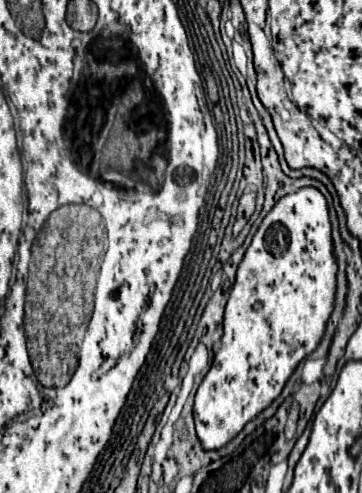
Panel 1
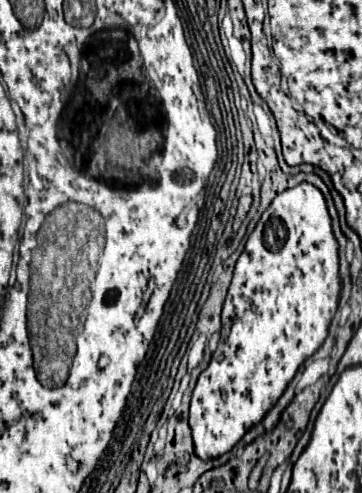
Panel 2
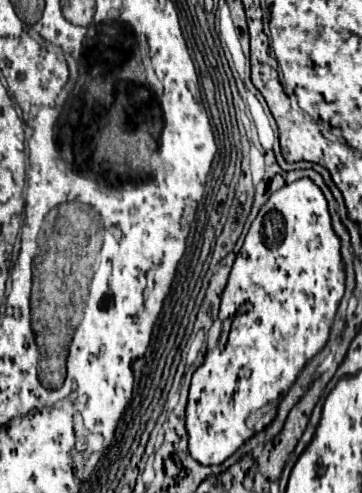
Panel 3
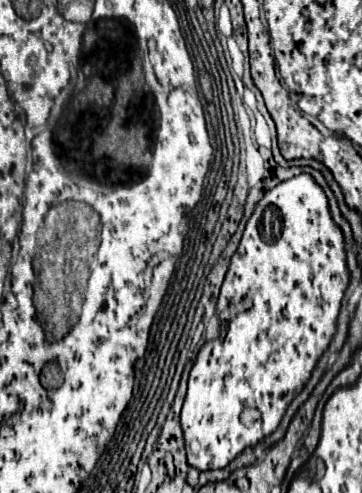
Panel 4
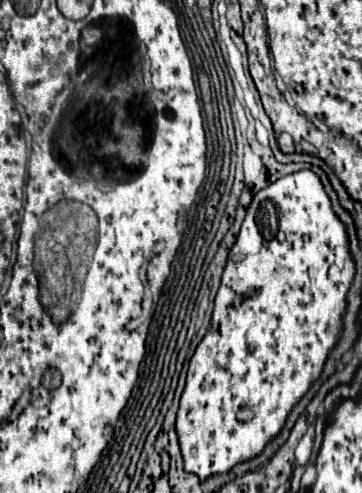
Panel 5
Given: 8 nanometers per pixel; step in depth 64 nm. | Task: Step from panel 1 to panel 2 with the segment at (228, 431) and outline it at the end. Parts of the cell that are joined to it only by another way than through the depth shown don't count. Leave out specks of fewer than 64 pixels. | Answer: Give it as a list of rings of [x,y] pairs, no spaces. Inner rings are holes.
[[[308,182],[280,192],[262,212],[256,228],[246,240],[244,254],[236,262],[222,308],[222,340],[206,370],[200,372],[192,392],[190,428],[198,458],[212,460],[230,452],[240,438],[276,404],[300,364],[310,358],[328,336],[328,326],[336,312],[340,290],[338,242],[332,234],[322,192]]]

